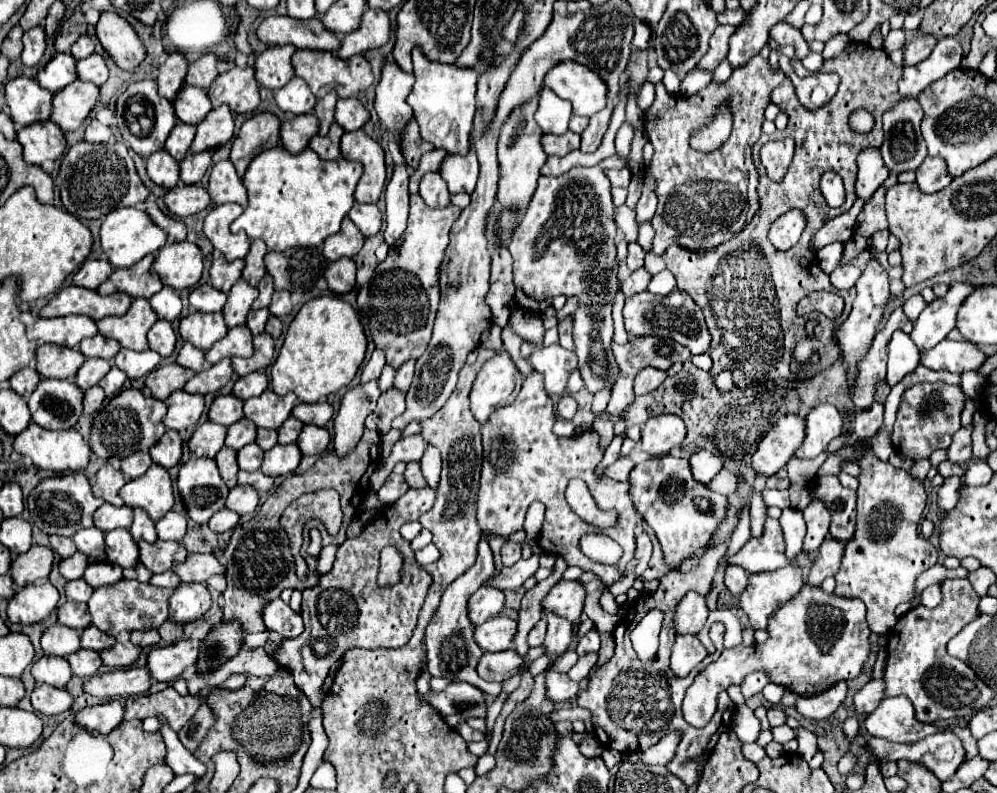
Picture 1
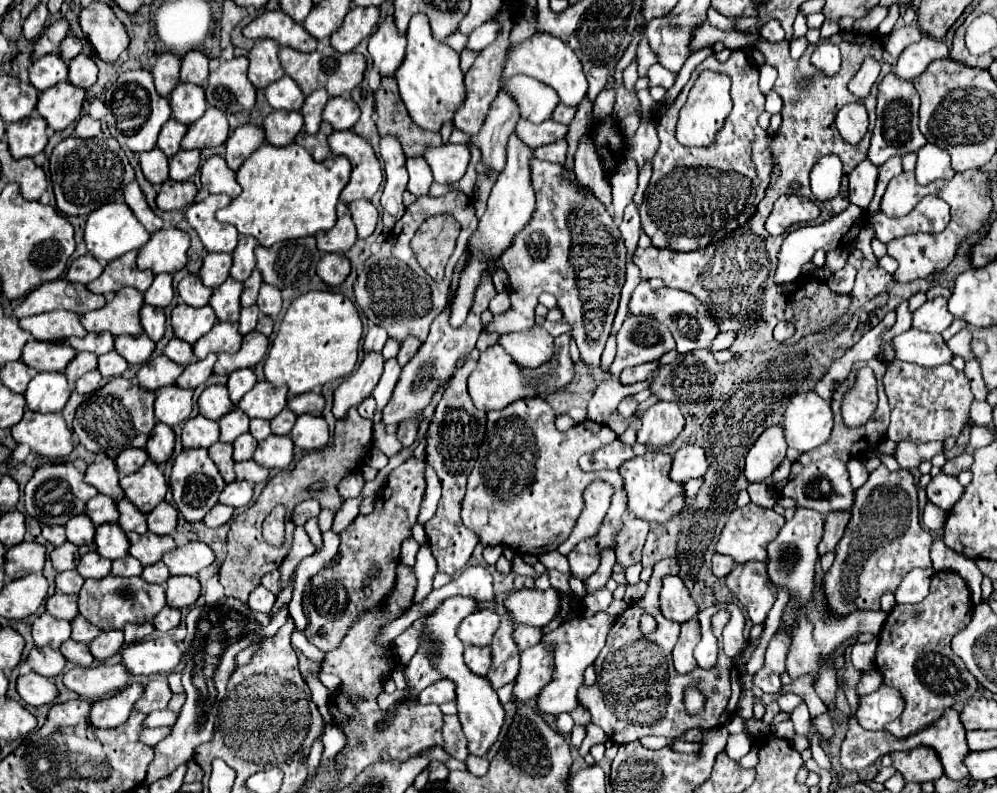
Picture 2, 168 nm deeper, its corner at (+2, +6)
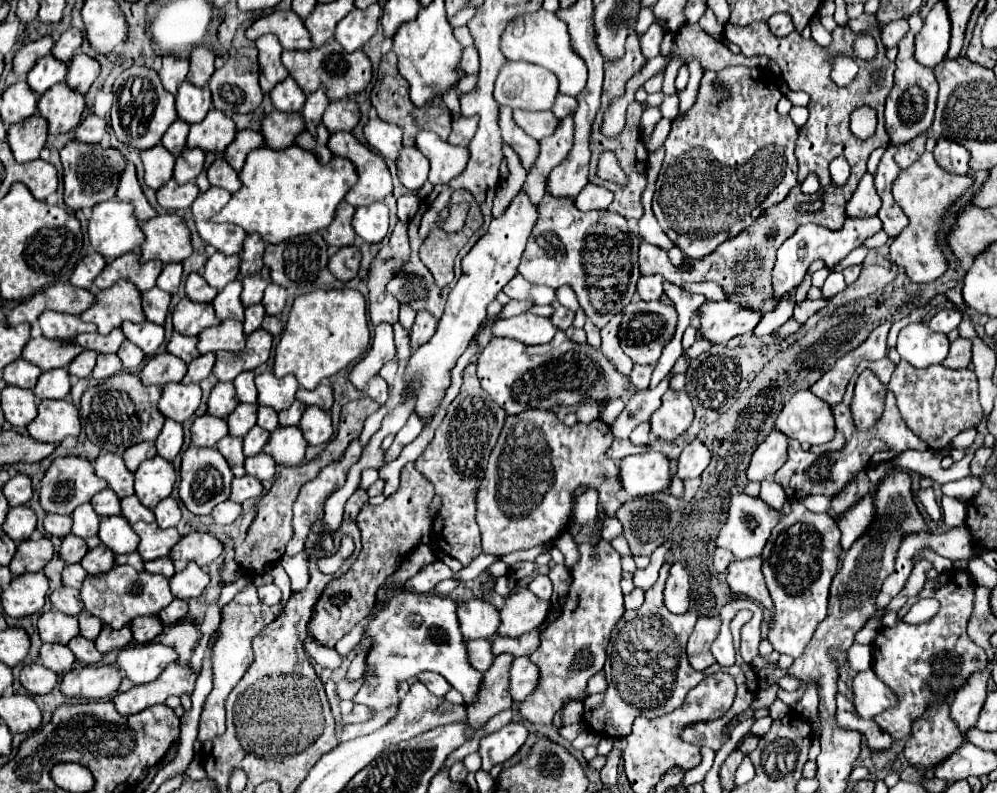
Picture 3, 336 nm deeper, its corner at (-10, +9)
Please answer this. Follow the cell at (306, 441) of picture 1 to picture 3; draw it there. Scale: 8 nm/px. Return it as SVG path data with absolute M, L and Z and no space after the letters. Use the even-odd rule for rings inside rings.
M307 407L307 413L303 415L299 427L309 445L325 445L333 437L331 415L317 407Z

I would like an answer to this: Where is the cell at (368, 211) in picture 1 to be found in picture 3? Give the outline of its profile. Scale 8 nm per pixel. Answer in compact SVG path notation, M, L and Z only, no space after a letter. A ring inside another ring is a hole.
M377 201L367 207L357 207L353 217L355 233L367 243L381 243L389 227L389 209L383 201Z

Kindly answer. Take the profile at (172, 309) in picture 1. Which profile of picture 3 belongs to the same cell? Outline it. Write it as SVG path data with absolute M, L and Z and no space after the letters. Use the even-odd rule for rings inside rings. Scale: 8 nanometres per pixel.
M171 263L171 265L165 265L159 279L157 279L157 287L175 295L179 291L179 285L181 285L181 263Z

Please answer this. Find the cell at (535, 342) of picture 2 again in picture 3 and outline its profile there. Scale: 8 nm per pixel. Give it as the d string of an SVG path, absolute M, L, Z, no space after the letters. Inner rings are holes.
M533 313L509 317L493 325L495 337L509 337L525 345L545 345L553 339L555 333L557 333L557 327L551 323L549 317L539 317Z

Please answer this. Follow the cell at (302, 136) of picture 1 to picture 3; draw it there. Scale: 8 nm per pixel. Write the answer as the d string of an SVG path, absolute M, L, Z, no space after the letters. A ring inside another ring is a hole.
M271 111L261 121L261 133L265 137L267 147L271 149L287 149L295 143L295 137L305 131L305 119L301 113L283 113Z

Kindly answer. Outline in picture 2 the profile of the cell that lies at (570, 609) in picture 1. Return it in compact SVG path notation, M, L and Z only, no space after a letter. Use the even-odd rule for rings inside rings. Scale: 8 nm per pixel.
M549 588L547 592L537 590L517 590L511 592L503 602L513 624L529 624L529 626L545 626L553 620L559 610L557 590Z

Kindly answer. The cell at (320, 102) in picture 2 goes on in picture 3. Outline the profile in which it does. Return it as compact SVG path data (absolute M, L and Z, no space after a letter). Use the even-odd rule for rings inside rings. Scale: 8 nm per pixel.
M317 91L317 93L311 93L309 97L307 97L307 103L305 103L305 107L303 107L303 117L305 117L305 123L307 123L307 131L311 133L311 135L315 135L317 131L317 125L321 123L321 117L323 117L323 113L325 113L325 109L327 109L327 105L329 105L329 97L325 95L325 91Z

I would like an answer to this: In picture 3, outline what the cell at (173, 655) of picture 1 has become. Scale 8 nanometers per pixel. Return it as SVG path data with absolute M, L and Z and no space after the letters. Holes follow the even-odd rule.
M145 643L133 645L119 651L117 665L123 669L123 675L135 685L149 683L159 677L159 673L179 659L177 651L163 643Z

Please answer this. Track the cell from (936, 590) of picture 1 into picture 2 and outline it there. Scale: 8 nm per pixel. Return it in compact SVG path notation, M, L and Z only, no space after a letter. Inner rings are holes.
M913 568L903 582L899 584L899 590L895 594L897 604L917 604L927 596L929 580L933 576L933 568Z

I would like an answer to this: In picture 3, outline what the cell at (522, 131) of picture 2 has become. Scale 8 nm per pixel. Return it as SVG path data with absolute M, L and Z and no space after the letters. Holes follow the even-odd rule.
M517 109L517 111L513 111L513 119L515 119L515 123L527 135L531 135L537 141L553 135L555 129L557 129L557 125L559 125L559 119L551 111L533 113L533 111L521 111L521 109Z

